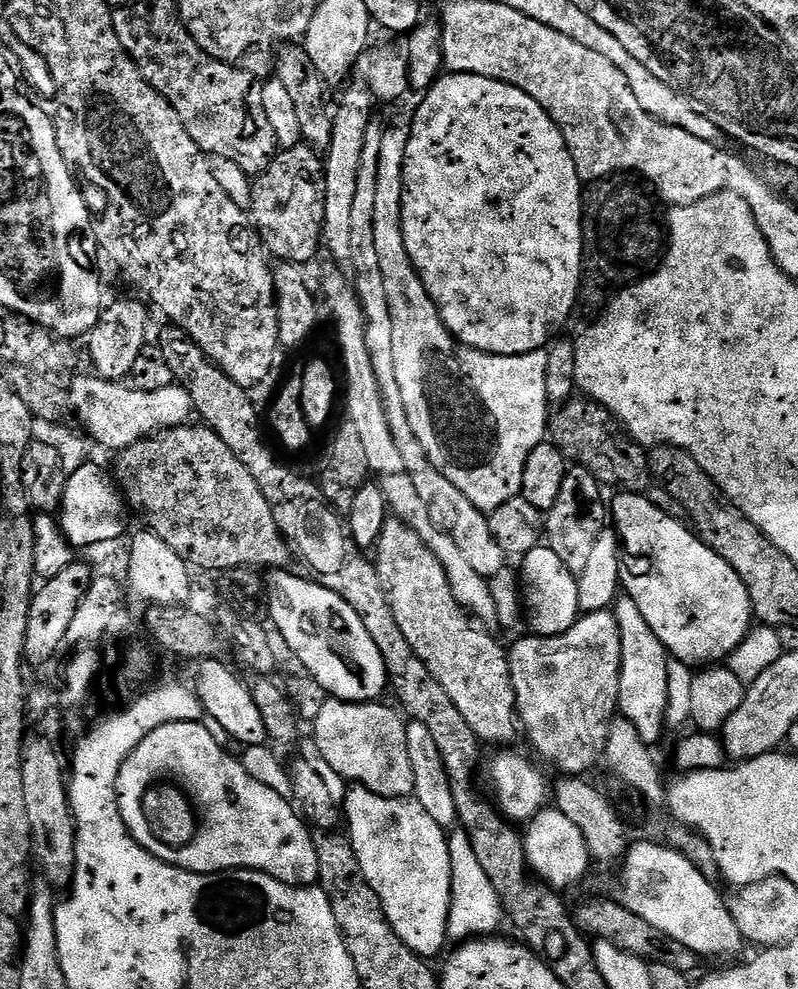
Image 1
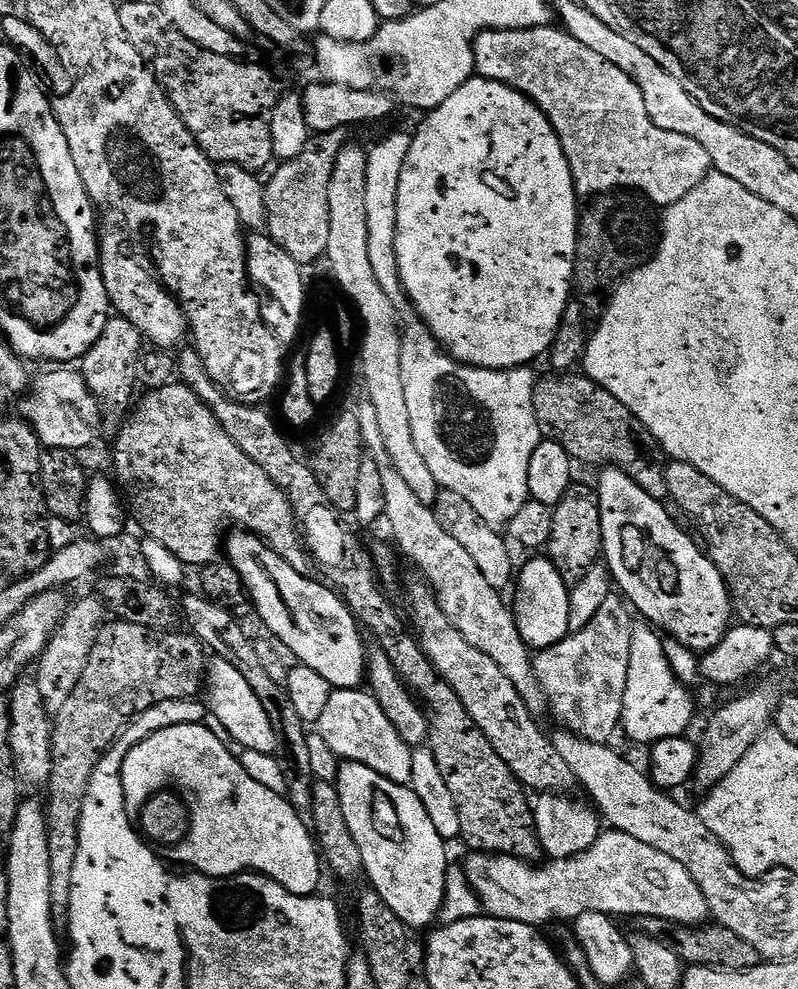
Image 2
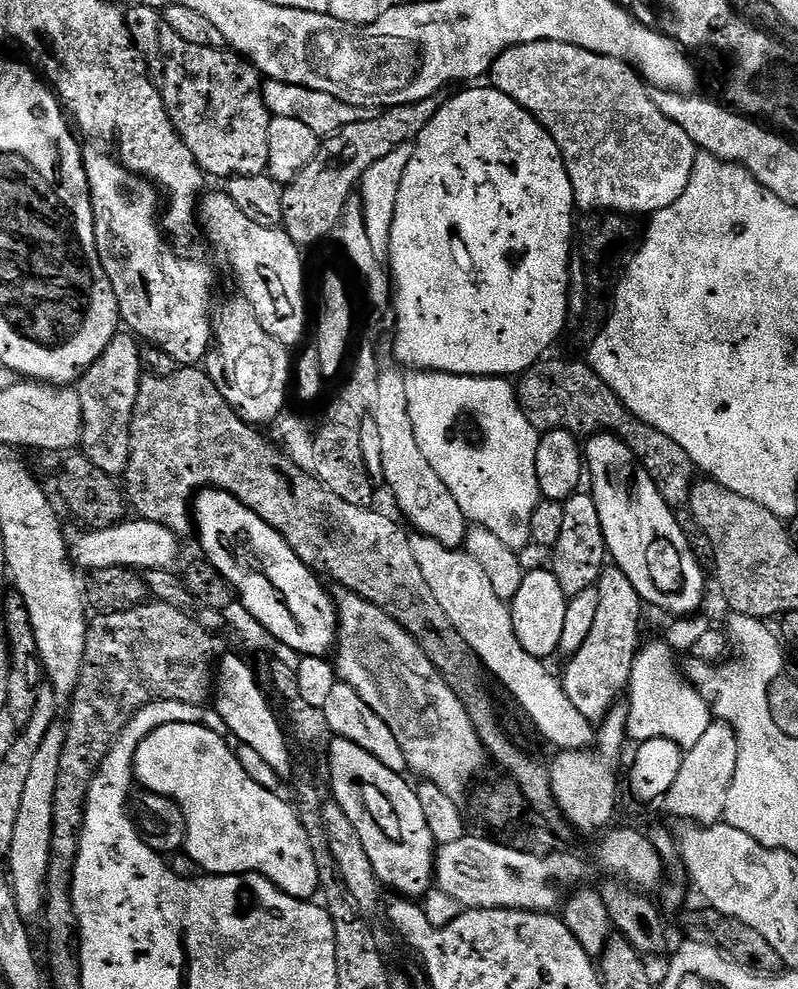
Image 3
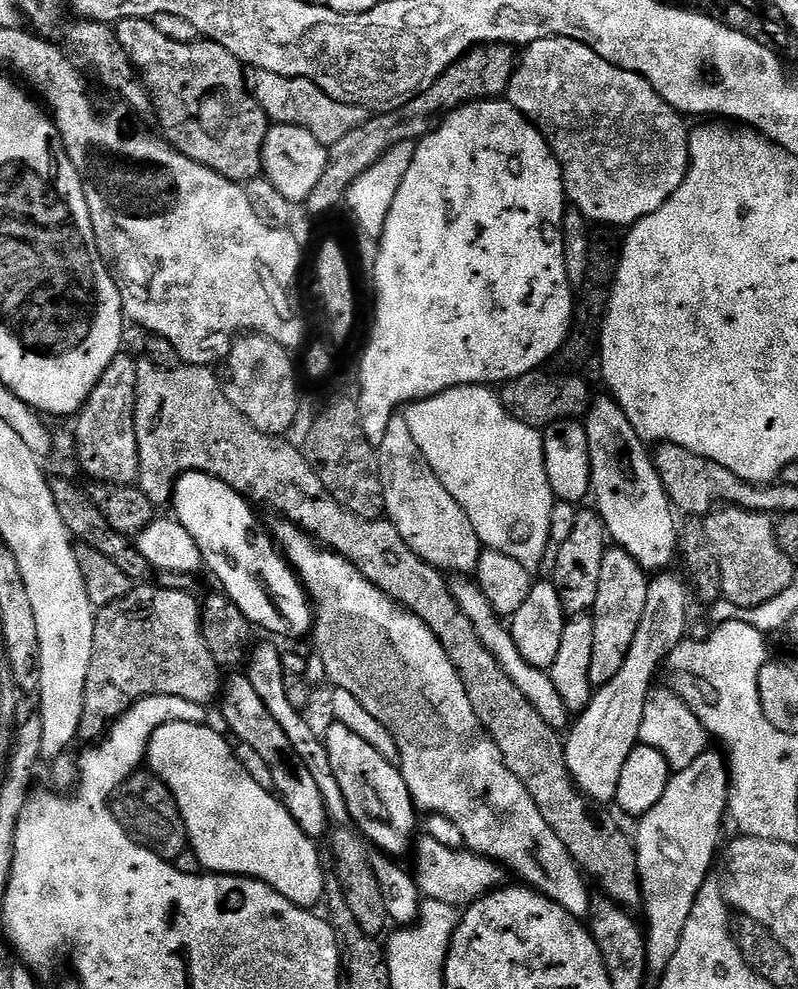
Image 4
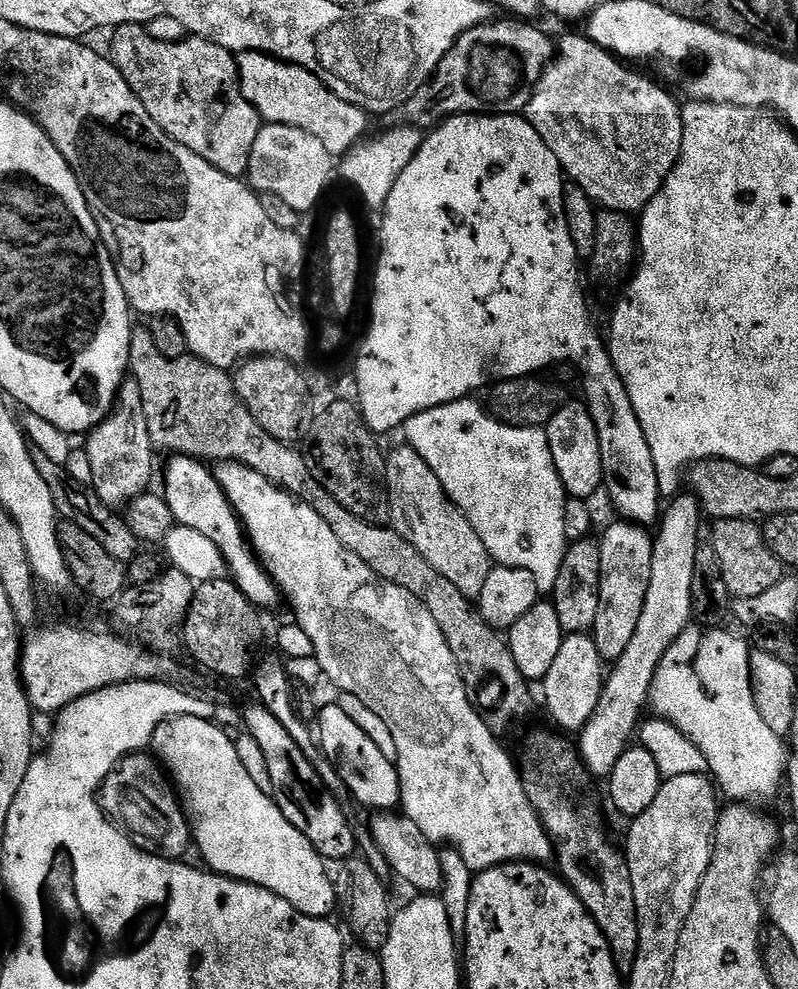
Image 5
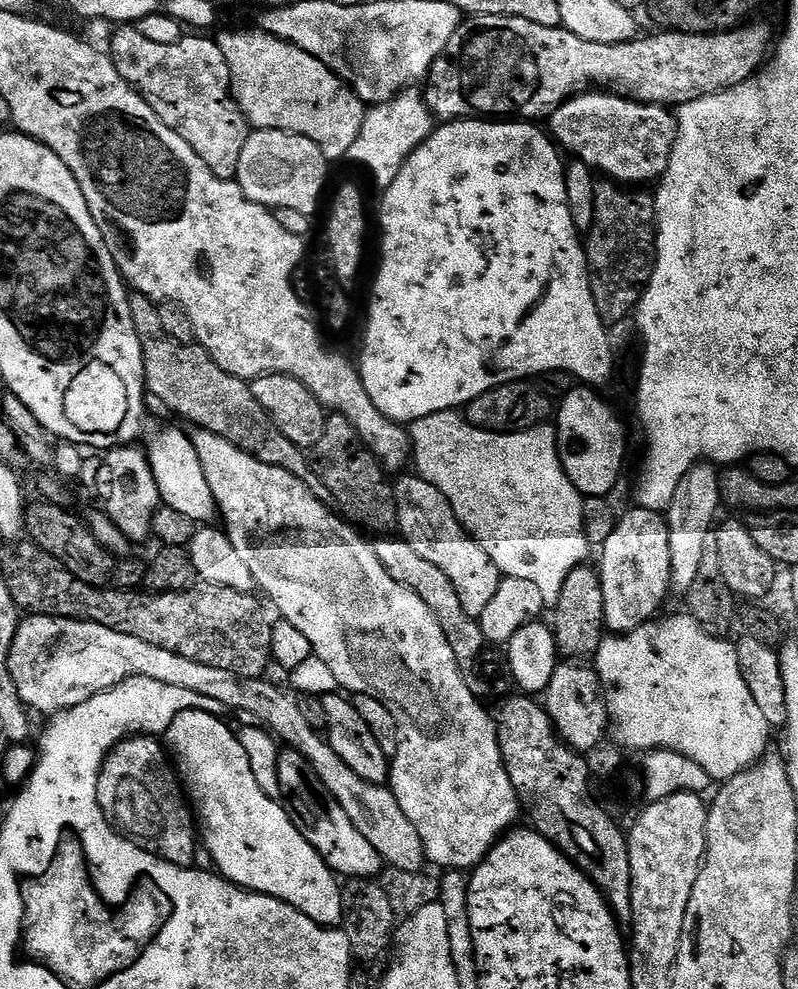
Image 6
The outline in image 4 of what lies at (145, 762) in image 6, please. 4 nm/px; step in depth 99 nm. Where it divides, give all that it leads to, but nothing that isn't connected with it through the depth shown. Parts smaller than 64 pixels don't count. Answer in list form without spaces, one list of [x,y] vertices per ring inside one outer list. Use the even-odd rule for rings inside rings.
[[[137,770],[129,776],[118,795],[110,804],[112,814],[120,825],[128,831],[132,839],[137,840],[143,848],[149,848],[169,862],[179,861],[183,852],[189,851],[188,831],[172,792],[151,771]]]

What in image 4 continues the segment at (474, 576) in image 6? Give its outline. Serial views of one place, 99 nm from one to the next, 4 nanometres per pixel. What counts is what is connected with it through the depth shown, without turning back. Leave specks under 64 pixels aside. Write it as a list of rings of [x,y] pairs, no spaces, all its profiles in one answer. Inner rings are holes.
[[[393,415],[392,421],[386,426],[386,435],[378,446],[380,473],[384,487],[384,511],[388,523],[394,525],[398,534],[402,534],[402,542],[418,554],[431,568],[438,568],[445,574],[475,573],[482,545],[478,534],[474,534],[474,526],[470,526],[470,518],[466,518],[466,510],[454,502],[450,490],[442,486],[438,474],[430,470],[430,462],[426,462],[426,454],[418,450],[418,442],[414,442],[414,434],[410,434],[410,426],[406,426],[403,415]]]

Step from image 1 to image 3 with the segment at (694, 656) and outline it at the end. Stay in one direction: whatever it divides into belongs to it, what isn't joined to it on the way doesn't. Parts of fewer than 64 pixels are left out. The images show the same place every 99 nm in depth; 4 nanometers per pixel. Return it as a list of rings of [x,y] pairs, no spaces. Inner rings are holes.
[[[598,432],[595,436],[587,437],[586,443],[582,448],[584,459],[586,461],[586,472],[592,476],[592,488],[590,487],[590,495],[594,498],[594,502],[598,506],[598,518],[602,518],[602,534],[604,541],[608,547],[608,554],[611,563],[622,570],[622,574],[626,574],[626,578],[630,578],[630,582],[634,582],[634,590],[638,590],[641,601],[645,605],[653,604],[656,608],[661,608],[664,612],[669,612],[672,618],[687,618],[701,611],[700,603],[704,600],[704,572],[702,564],[696,559],[691,550],[691,544],[687,540],[686,535],[679,529],[676,521],[676,513],[670,505],[662,498],[662,494],[658,490],[658,486],[654,486],[652,475],[640,465],[640,461],[636,459],[634,450],[630,450],[630,446],[625,440],[615,436],[612,432]]]

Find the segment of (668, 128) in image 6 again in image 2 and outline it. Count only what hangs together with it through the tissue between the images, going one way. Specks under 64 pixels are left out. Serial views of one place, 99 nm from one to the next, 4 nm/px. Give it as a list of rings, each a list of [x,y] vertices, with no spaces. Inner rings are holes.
[[[556,26],[527,28],[526,30],[494,30],[480,33],[472,45],[476,59],[476,72],[485,80],[496,80],[515,92],[521,92],[528,100],[533,100],[546,114],[558,142],[562,142],[562,154],[570,166],[572,181],[577,197],[591,198],[606,192],[631,190],[647,196],[657,209],[666,210],[671,204],[682,202],[694,186],[705,180],[713,171],[710,154],[683,134],[670,134],[662,126],[650,122],[646,114],[646,102],[642,90],[618,66],[606,62],[602,54],[594,54],[590,46],[582,46],[571,36]]]

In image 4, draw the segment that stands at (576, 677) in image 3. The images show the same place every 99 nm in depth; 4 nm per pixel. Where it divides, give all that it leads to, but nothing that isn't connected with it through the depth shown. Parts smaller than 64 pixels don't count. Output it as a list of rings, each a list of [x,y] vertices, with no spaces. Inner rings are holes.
[[[612,546],[604,553],[598,577],[598,598],[590,613],[594,622],[594,658],[590,662],[592,685],[610,682],[610,678],[622,670],[622,662],[626,662],[626,654],[630,654],[630,642],[634,642],[634,634],[638,634],[642,610],[646,610],[649,583],[649,573],[625,548]]]

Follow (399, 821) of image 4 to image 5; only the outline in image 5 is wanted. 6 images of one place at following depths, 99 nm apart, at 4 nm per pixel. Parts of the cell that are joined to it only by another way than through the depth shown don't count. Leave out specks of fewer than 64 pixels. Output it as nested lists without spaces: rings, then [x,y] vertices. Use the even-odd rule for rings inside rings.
[[[339,706],[319,709],[319,726],[318,747],[324,756],[335,765],[342,782],[348,788],[349,797],[353,801],[356,799],[364,808],[376,808],[372,810],[395,809],[400,804],[400,779],[396,773],[395,763],[388,760],[386,754],[382,754],[382,750],[378,750],[378,746],[374,746],[374,741],[351,718],[346,718],[346,710],[342,710]]]

